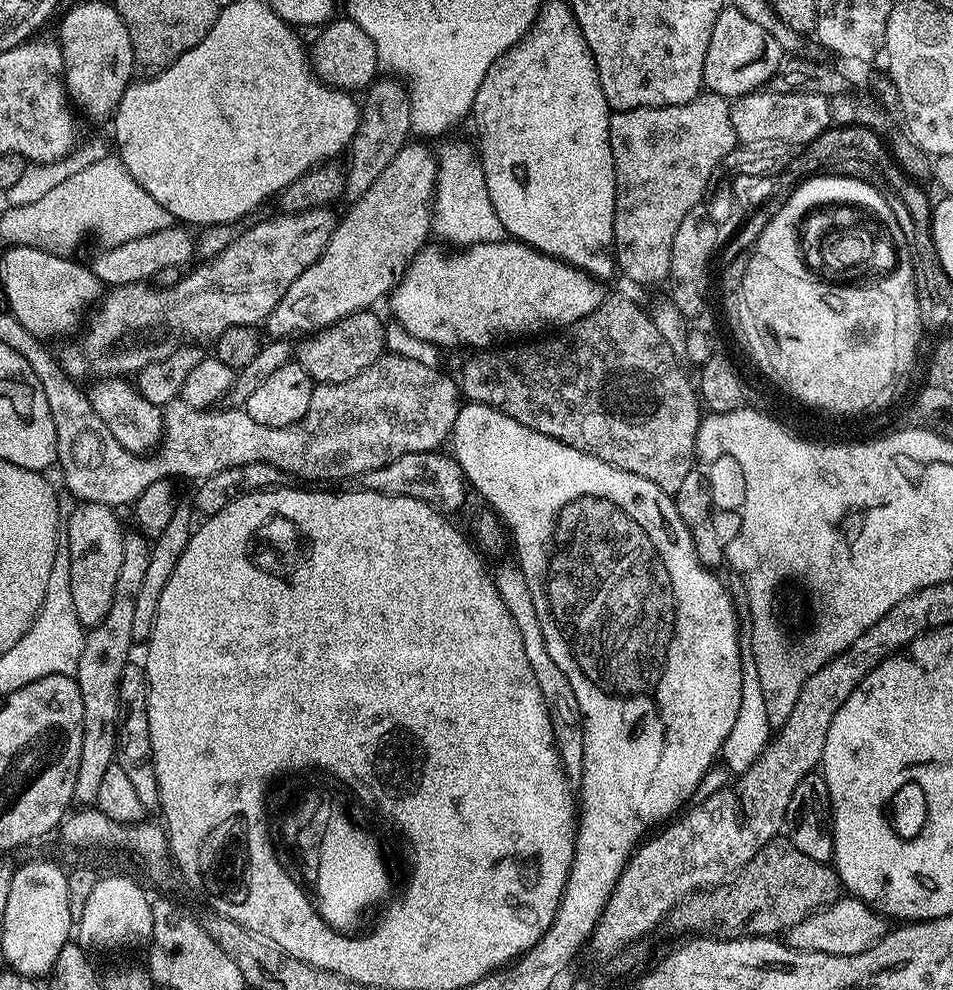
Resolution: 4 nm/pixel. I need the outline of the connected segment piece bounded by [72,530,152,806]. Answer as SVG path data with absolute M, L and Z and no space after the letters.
M140 530L133 531L129 531L124 537L122 567L118 570L118 582L114 582L114 598L110 602L110 608L106 610L106 616L100 622L87 629L82 646L82 658L78 658L74 677L82 694L82 726L84 727L82 730L82 758L78 762L78 782L74 782L74 794L72 795L73 801L80 806L95 805L98 789L100 789L102 778L106 774L106 766L113 764L118 756L118 721L122 716L120 711L120 679L124 669L130 663L128 651L134 647L132 638L134 602L138 599L138 590L142 587L146 565L150 562L150 550L152 549L149 537L145 536Z

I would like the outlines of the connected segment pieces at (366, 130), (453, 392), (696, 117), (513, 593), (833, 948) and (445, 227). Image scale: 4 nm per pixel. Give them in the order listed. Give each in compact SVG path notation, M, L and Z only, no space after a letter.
M377 79L367 89L368 97L362 100L358 130L350 145L352 162L346 166L346 192L352 198L361 196L372 185L374 178L390 166L394 154L398 154L398 150L402 150L410 140L412 127L407 89L397 79L384 79L388 80Z
M385 354L379 356L378 359L370 366L366 366L366 370L362 370L362 374L358 374L354 378L350 378L346 382L338 382L337 384L316 384L312 389L312 397L310 398L310 410L306 410L306 414L298 422L294 422L290 426L282 426L281 428L271 428L270 426L262 426L258 422L248 419L248 413L236 406L228 406L223 410L225 412L210 412L214 410L201 410L198 408L190 408L184 399L177 398L166 405L163 405L164 413L164 435L162 442L168 445L168 448L176 448L176 456L180 456L180 468L184 468L184 478L187 481L196 480L195 482L203 482L208 477L218 474L222 470L230 470L230 466L246 466L247 464L269 464L278 470L282 470L289 478L296 476L300 480L344 480L347 481L353 476L362 474L366 470L378 470L382 465L394 462L394 458L402 458L402 454L414 454L415 452L434 452L441 447L440 444L449 439L452 434L452 427L458 418L462 407L462 396L458 391L458 384L455 379L452 380L444 372L439 372L436 368L424 364L423 359L415 356L402 356L399 354Z
M707 90L701 91L699 96L695 96L690 102L679 104L678 106L662 106L661 108L635 108L625 112L612 112L608 118L608 129L610 130L610 150L614 158L614 170L616 171L616 205L614 206L614 230L612 239L614 241L614 264L621 272L619 275L625 280L633 280L638 285L660 284L669 279L672 275L670 270L670 254L674 246L674 234L678 231L682 218L690 214L690 210L701 207L704 191L708 188L708 183L712 180L712 175L723 165L726 154L730 154L733 148L737 147L738 141L734 134L734 126L730 122L732 109L729 101L716 92Z
M512 566L501 576L495 577L496 589L502 594L502 602L506 602L506 610L518 622L518 630L522 630L522 646L526 646L526 658L534 669L534 678L538 678L538 686L542 689L542 698L546 698L546 706L550 712L550 722L554 730L556 749L560 752L560 760L569 773L576 774L582 764L582 746L584 745L584 727L582 726L582 710L578 706L578 698L574 698L574 690L554 666L554 658L550 658L546 650L546 638L542 638L542 626L538 622L538 610L534 610L534 598L530 598L530 586L526 586L526 578L519 567Z
M848 894L836 900L833 904L826 904L804 916L801 921L787 929L786 943L790 948L797 948L800 952L821 952L831 956L849 956L866 950L883 938L886 931L885 917L868 907L867 904Z
M445 139L436 157L436 184L432 197L432 232L453 240L453 245L489 244L505 239L506 233L498 219L498 210L490 202L486 190L486 174L479 151L464 140Z

